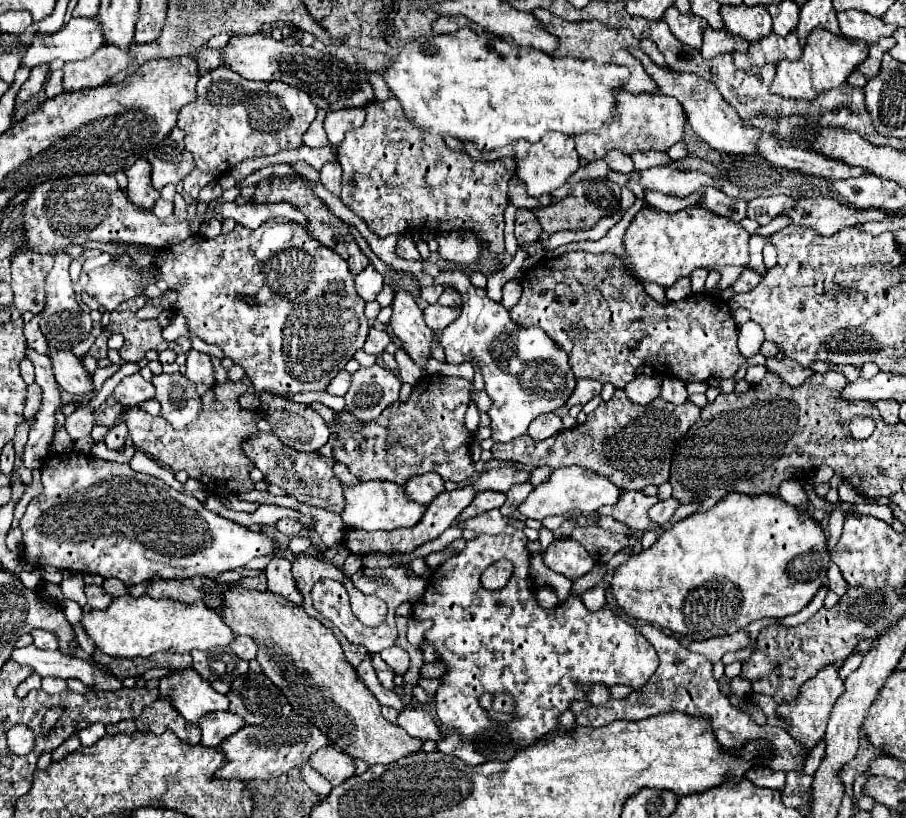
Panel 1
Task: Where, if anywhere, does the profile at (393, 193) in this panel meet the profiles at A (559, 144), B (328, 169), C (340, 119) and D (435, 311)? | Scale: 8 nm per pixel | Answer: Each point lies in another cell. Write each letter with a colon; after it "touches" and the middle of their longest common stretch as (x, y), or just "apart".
A: touches (515, 165)
B: touches (341, 176)
C: touches (354, 128)
D: apart

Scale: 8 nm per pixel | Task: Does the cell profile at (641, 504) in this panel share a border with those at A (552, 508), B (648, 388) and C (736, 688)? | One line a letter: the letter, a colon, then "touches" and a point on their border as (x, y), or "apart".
A: touches (610, 505)
B: apart
C: apart

